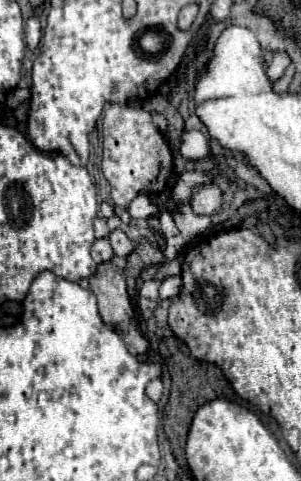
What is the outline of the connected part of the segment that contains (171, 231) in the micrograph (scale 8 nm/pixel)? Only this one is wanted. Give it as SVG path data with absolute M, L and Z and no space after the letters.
M162 213L162 215L160 215L160 231L162 231L164 237L174 237L174 235L178 235L178 229L176 229L170 213Z

